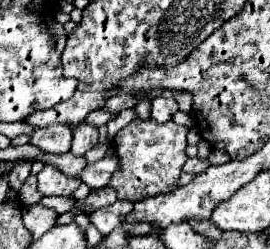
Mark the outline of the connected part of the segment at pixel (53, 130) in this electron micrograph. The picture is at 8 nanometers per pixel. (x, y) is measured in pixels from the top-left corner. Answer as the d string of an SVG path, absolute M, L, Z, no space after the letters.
M52 124L48 128L38 128L32 134L30 144L48 154L66 154L70 150L72 130L64 124Z

